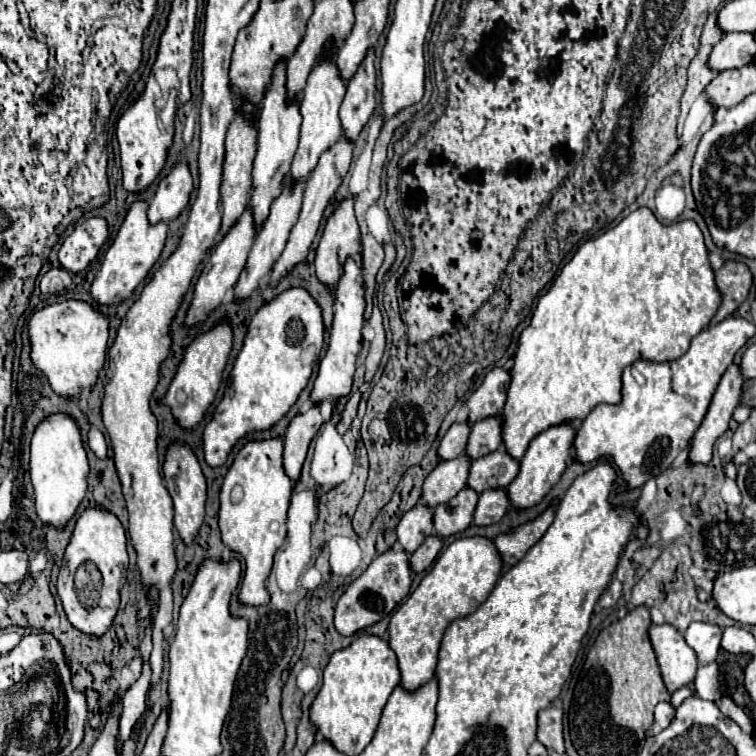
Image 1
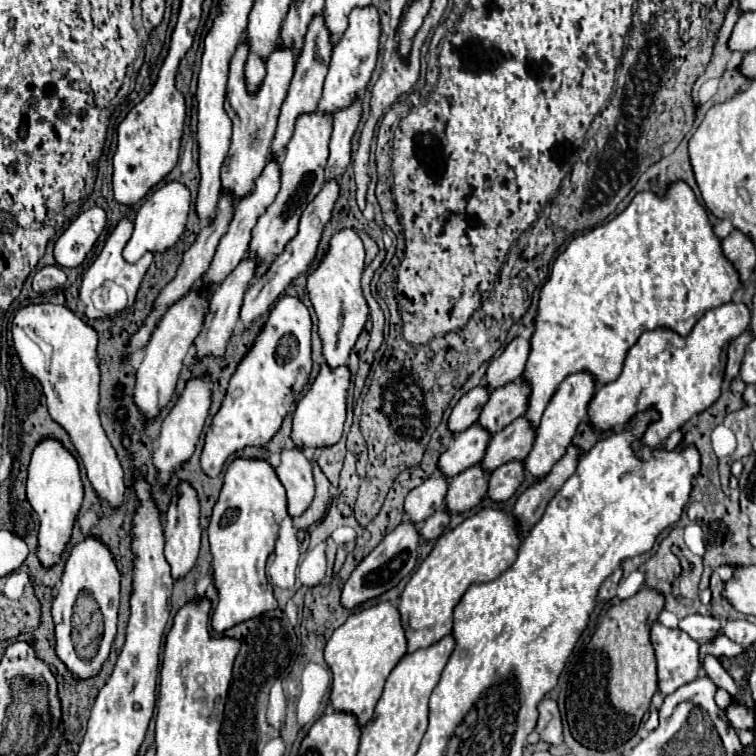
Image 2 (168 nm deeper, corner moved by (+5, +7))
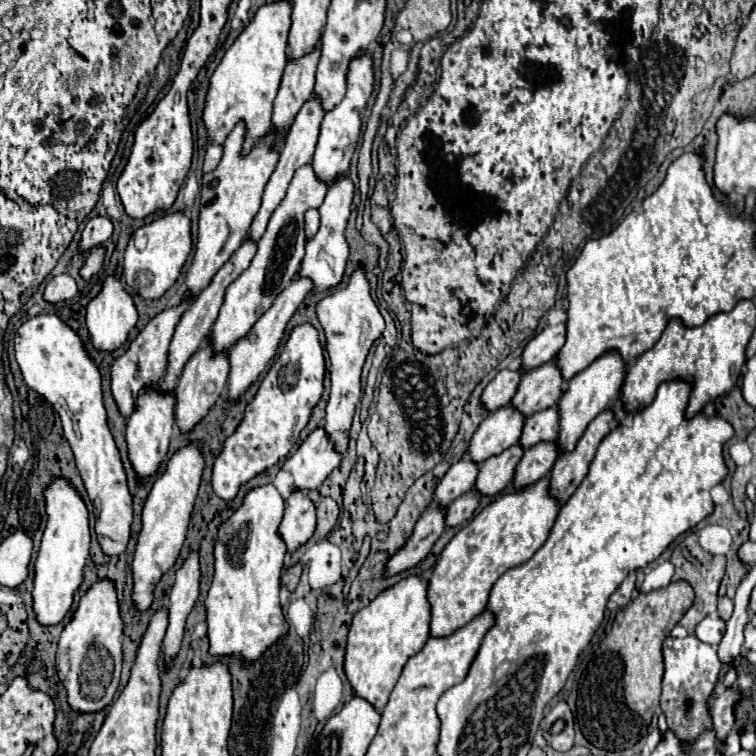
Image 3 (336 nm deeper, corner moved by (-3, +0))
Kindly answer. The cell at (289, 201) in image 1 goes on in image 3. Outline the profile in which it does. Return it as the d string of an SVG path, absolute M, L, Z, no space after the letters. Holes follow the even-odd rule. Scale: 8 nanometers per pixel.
M208 336L206 344L188 360L184 366L182 378L176 386L176 420L180 430L190 430L200 418L206 416L208 408L214 406L214 402L220 398L220 394L226 388L228 380L228 356L212 356L212 338Z

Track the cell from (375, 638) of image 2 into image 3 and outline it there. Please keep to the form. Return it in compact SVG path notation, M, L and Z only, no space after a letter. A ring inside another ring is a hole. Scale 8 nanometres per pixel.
M418 576L398 582L354 614L344 654L344 672L354 696L368 700L378 712L382 712L404 664L410 656L420 652L430 638L428 620L430 604L426 600L426 582Z

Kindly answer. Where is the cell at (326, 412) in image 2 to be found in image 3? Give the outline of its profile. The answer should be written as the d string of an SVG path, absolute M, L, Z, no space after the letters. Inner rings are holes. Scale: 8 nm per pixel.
M318 426L308 434L308 438L300 444L300 448L284 462L284 468L294 476L294 488L304 492L318 488L326 476L338 468L342 456L332 448L332 440L328 440L328 432L324 426Z

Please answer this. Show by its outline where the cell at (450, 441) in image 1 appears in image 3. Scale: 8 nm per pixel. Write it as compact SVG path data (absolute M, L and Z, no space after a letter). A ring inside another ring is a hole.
M500 370L496 374L496 378L484 388L482 398L480 398L482 406L488 412L494 412L496 408L508 406L508 402L512 400L512 396L516 392L520 378L522 378L522 372L518 372L518 370Z

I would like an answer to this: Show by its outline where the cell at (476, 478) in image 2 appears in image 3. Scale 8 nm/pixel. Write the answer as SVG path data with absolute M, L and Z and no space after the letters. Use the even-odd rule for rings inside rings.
M514 444L508 450L504 450L502 454L484 460L480 464L476 486L474 486L476 492L480 492L482 496L496 496L496 494L500 494L512 482L514 468L520 462L522 454L524 454L522 446Z

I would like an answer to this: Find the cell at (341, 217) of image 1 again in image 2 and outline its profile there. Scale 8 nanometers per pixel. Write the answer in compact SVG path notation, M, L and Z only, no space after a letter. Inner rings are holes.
M342 229L330 241L330 251L320 267L308 277L308 297L318 317L318 335L322 341L322 357L330 369L348 363L348 355L362 333L370 315L364 299L360 277L364 271L364 247L356 231Z

